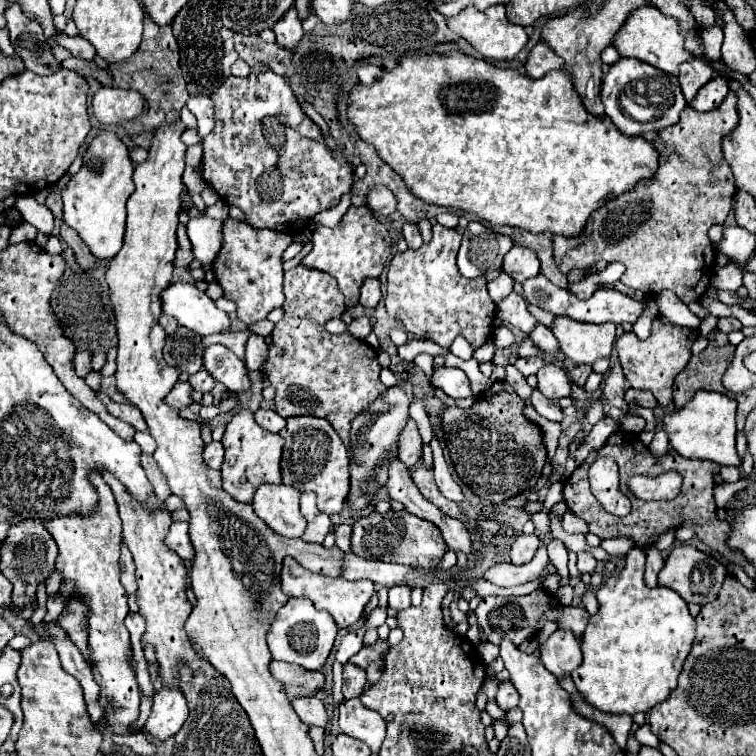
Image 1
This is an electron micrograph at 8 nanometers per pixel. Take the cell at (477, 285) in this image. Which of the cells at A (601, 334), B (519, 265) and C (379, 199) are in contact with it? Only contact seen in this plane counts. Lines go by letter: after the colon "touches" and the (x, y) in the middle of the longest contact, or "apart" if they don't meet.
A: apart
B: apart
C: apart

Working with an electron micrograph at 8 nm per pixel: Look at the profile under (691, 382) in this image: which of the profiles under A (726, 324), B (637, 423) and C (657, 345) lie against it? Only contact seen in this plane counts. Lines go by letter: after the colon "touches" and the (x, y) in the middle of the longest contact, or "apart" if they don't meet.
A: touches (722, 332)
B: apart
C: touches (674, 380)

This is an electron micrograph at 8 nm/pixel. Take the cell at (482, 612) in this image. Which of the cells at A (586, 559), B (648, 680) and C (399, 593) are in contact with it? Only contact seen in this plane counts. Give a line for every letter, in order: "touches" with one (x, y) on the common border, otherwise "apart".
A: apart
B: touches (585, 629)
C: apart

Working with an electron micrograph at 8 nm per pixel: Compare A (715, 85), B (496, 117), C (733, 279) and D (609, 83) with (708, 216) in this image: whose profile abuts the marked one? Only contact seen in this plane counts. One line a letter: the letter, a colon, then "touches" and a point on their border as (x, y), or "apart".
A: touches (712, 108)
B: touches (617, 197)
C: touches (712, 276)
D: touches (675, 123)

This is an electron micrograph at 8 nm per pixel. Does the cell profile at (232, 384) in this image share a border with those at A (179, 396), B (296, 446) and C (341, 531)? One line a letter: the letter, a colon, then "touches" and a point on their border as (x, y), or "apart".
A: apart
B: apart
C: apart

